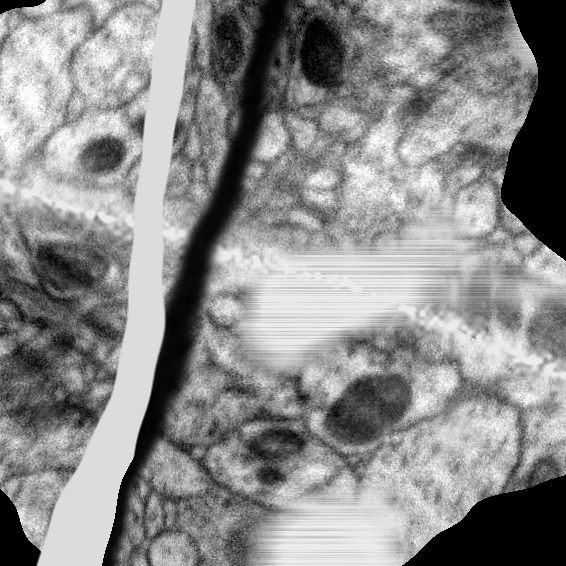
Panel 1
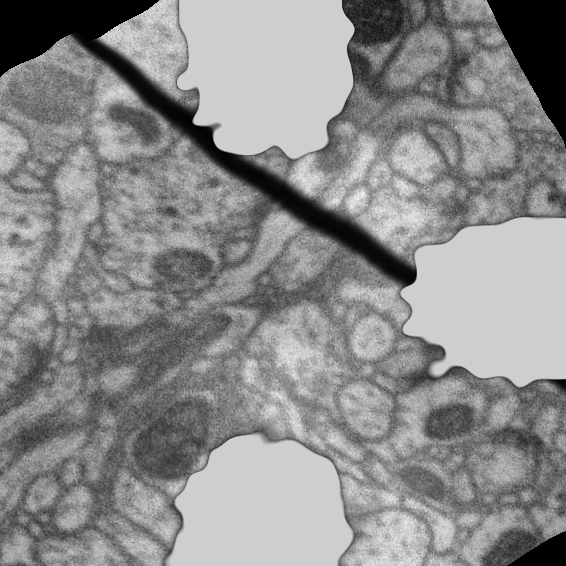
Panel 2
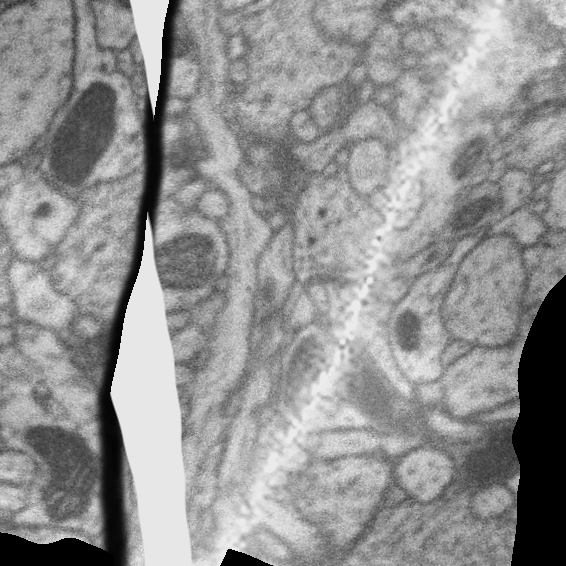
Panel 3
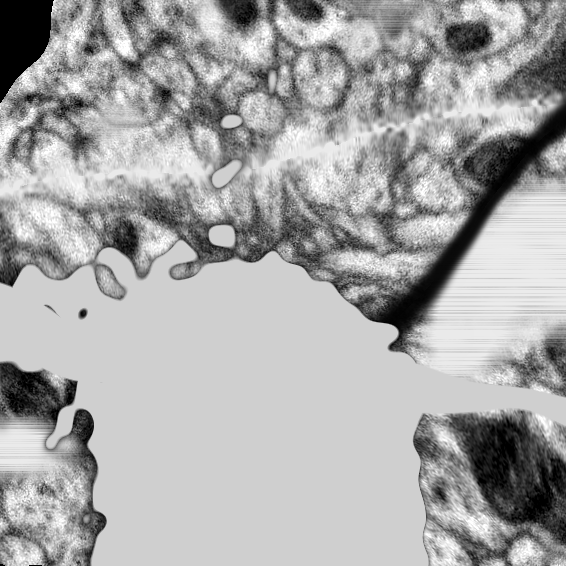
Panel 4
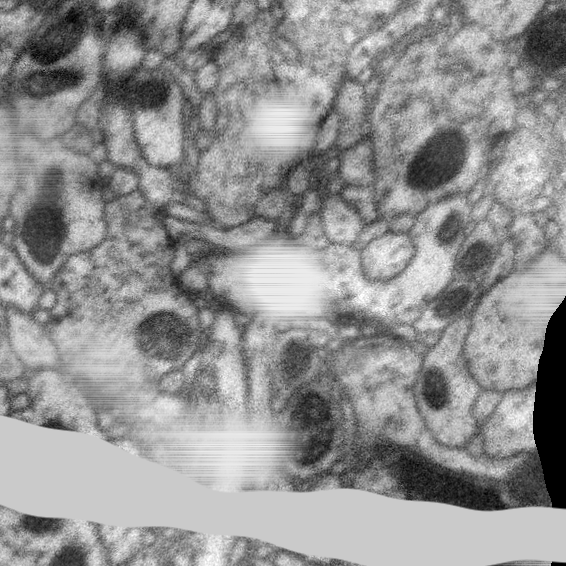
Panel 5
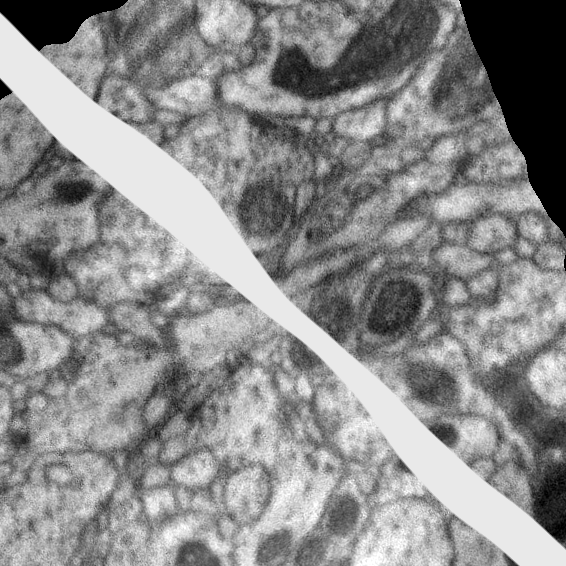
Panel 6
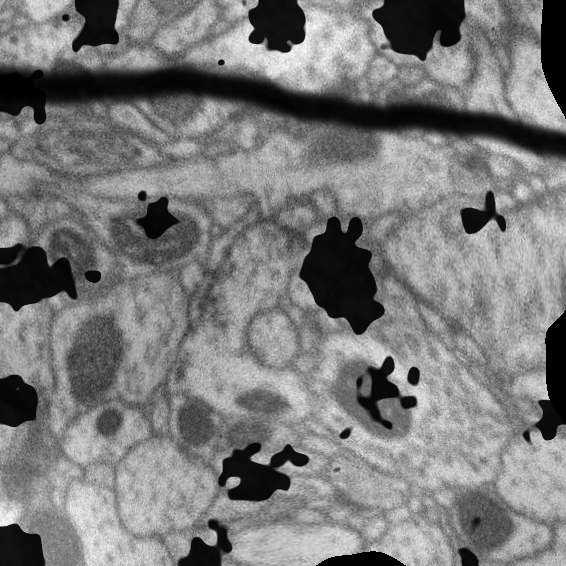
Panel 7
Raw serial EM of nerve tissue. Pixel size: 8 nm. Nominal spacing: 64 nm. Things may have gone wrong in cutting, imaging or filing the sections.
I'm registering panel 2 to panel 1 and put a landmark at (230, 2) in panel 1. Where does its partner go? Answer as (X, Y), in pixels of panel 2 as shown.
(460, 508)

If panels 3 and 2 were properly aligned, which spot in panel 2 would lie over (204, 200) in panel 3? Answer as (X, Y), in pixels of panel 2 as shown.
(236, 244)

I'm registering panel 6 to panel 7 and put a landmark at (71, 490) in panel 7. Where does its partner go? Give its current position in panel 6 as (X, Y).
(517, 472)

